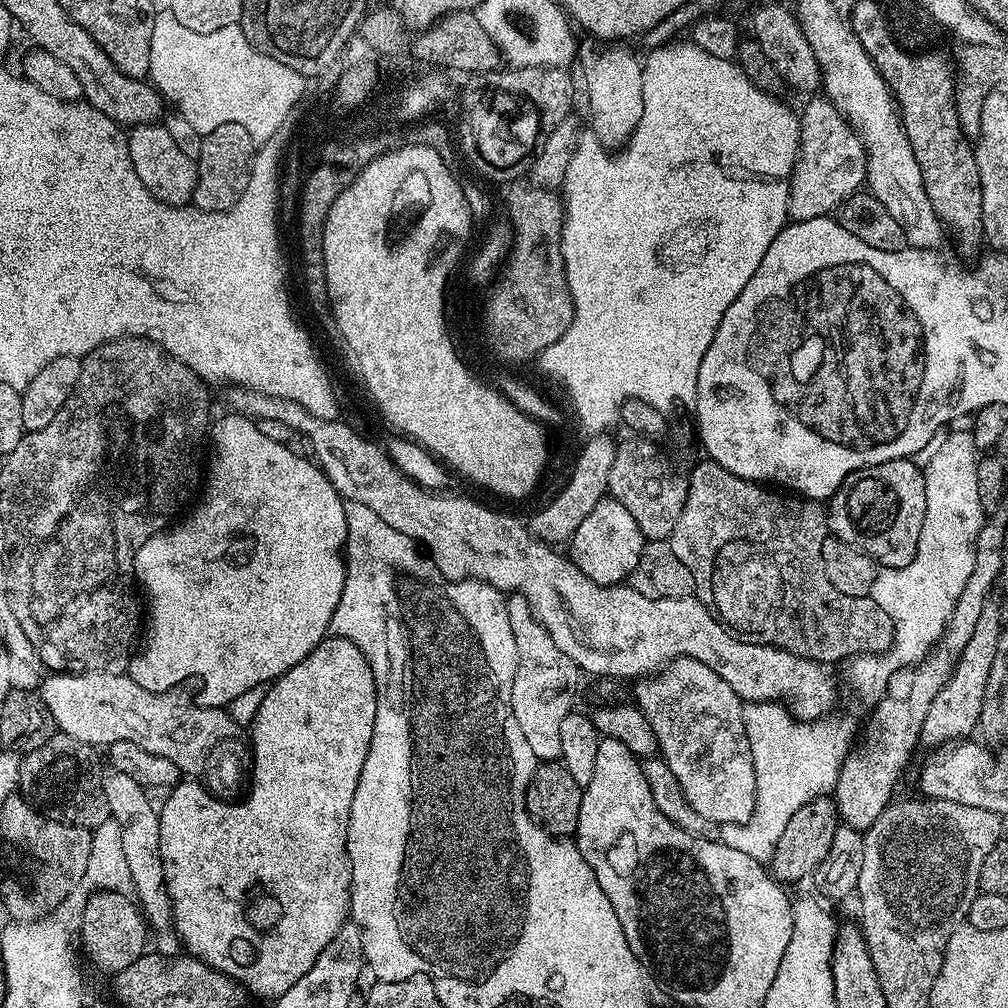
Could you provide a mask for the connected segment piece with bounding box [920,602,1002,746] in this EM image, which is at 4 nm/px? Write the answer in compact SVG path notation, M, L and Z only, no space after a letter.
M989 602L982 610L982 616L974 625L974 634L958 658L946 686L938 690L938 698L930 705L926 722L922 726L921 741L931 746L948 746L953 742L963 742L977 731L979 714L982 713L983 699L986 696L986 682L993 665L998 638L1002 629L1000 608L995 602Z

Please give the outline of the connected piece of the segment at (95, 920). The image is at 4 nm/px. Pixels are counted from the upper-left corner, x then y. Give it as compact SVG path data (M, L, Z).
M116 891L93 892L83 908L78 938L87 958L100 970L115 974L142 956L146 950L146 922L131 897Z

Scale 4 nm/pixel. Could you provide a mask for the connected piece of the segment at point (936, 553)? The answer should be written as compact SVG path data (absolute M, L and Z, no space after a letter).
M952 430L922 470L926 482L926 518L922 522L914 562L901 568L881 567L870 595L871 600L890 614L896 637L887 652L853 656L846 664L848 680L864 700L875 702L884 695L889 678L901 667L898 648L903 646L904 640L920 644L916 648L917 657L924 658L944 635L944 627L970 578L970 570L974 570L976 539L986 519L978 496L978 464L978 449L971 431Z

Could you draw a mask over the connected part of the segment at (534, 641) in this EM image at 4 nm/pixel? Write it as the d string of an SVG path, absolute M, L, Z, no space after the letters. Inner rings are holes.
M519 594L507 597L506 614L510 614L510 630L514 630L514 646L518 646L518 662L514 670L514 686L510 694L512 713L522 726L522 734L530 750L534 750L537 761L559 761L562 741L558 739L558 730L562 726L562 718L573 711L572 699L576 696L576 687L580 684L582 673L578 665L558 646L554 646L554 638L538 622L532 612L528 599Z

